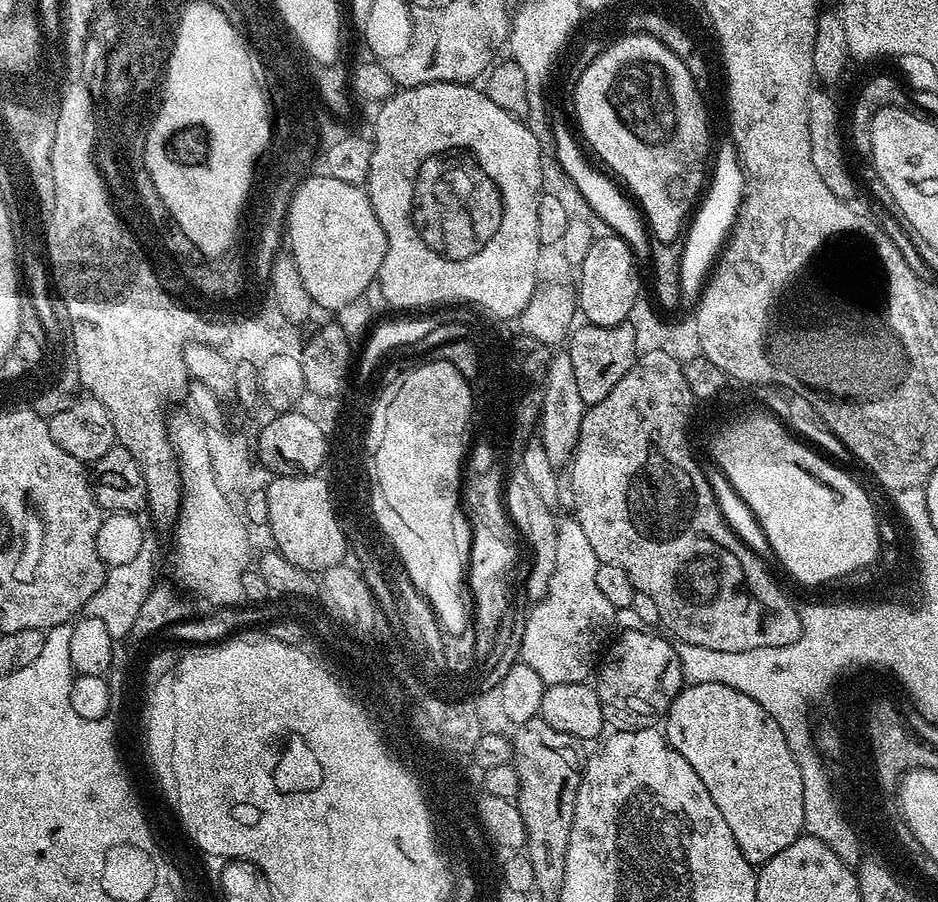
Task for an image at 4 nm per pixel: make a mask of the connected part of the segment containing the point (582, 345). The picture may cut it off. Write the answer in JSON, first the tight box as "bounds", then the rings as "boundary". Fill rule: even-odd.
{"bounds":[566,322,638,406],"boundary":[[[584,322],[571,329],[566,340],[566,351],[570,354],[570,362],[574,366],[574,378],[578,381],[578,391],[582,394],[585,406],[602,402],[614,386],[618,386],[622,374],[634,366],[638,355],[635,334],[631,324],[625,322],[618,326],[594,326]]]}

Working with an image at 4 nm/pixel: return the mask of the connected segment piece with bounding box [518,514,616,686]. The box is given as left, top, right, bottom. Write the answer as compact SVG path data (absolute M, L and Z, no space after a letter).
M568 514L565 520L564 517L557 519L556 533L558 551L554 574L550 578L546 595L531 605L528 617L522 621L518 660L530 666L530 670L535 670L546 686L566 682L583 684L593 675L594 665L605 647L604 639L608 631L613 631L616 608L610 606L609 600L598 591L598 582L594 582L600 559L594 554L575 515Z

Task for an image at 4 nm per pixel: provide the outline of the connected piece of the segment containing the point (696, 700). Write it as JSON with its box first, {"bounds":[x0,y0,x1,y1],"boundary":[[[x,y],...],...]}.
{"bounds":[662,682,804,866],"boundary":[[[718,682],[688,684],[669,706],[662,731],[668,744],[694,766],[694,774],[702,778],[702,786],[726,818],[734,842],[753,866],[774,858],[804,832],[802,774],[796,756],[786,746],[778,722],[754,698]]]}

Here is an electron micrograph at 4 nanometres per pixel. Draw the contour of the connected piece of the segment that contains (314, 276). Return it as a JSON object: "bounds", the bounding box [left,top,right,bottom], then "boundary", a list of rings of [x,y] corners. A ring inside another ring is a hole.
{"bounds":[286,174,386,310],"boundary":[[[326,174],[309,175],[290,202],[286,240],[296,260],[302,286],[317,309],[335,310],[354,302],[380,274],[386,234],[374,214],[367,191],[359,184],[338,182]]]}

